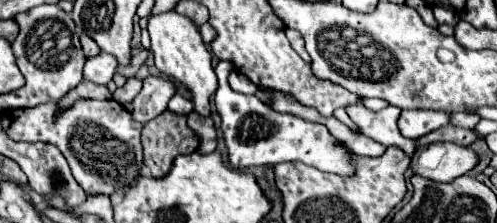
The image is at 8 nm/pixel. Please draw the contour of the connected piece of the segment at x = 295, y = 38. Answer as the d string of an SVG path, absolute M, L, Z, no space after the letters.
M286 29L286 37L288 37L292 49L294 49L304 61L310 62L311 58L309 54L306 53L306 49L304 49L304 39L302 39L302 35L300 35L298 31L294 31L294 29Z

